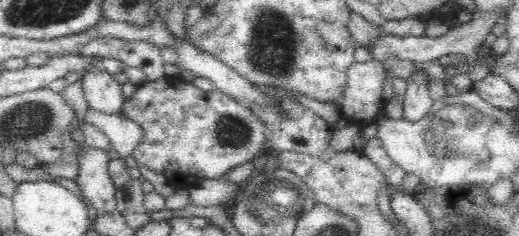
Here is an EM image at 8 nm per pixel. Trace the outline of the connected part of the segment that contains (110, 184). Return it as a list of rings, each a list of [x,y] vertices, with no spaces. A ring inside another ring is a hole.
[[[80,145],[78,175],[75,183],[83,197],[97,210],[105,213],[115,212],[116,199],[114,182],[108,174],[109,154],[103,149]]]

